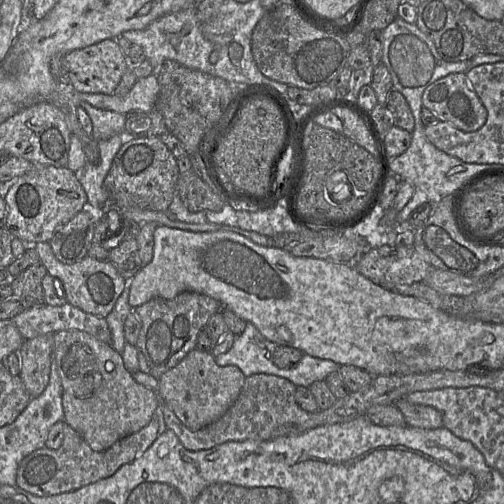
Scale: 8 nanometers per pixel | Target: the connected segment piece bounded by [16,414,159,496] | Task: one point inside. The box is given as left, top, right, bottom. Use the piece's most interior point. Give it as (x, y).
(46, 472)

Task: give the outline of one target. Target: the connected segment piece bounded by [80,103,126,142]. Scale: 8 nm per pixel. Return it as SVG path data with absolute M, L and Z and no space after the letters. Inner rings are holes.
M89 103L80 105L92 122L92 137L97 142L109 139L114 135L125 136L126 115L114 111L96 108Z

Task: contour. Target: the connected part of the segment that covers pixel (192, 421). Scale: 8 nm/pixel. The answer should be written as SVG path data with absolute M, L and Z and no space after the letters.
M195 348L158 379L158 395L188 429L197 431L215 422L232 406L245 379L237 366L219 366L211 353Z

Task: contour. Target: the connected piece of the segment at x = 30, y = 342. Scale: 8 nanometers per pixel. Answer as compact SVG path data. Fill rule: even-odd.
M53 334L24 340L17 353L20 357L19 376L31 398L36 398L49 383L53 358Z

